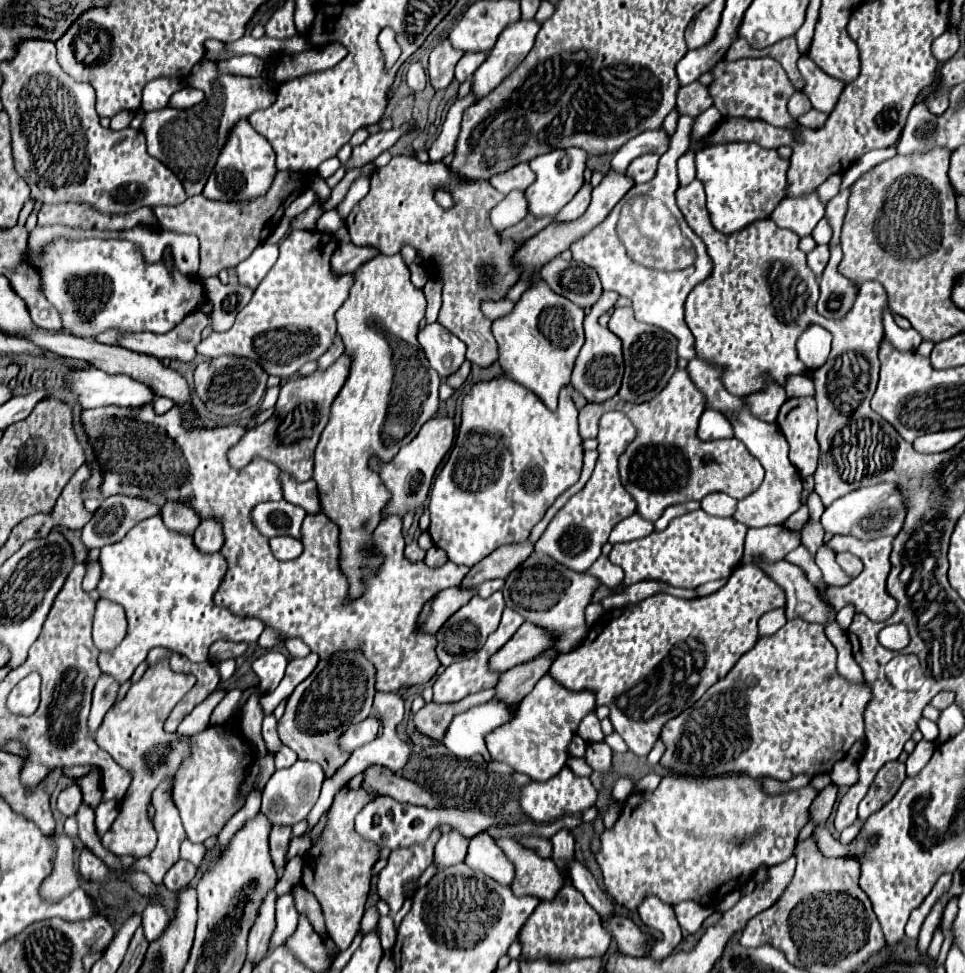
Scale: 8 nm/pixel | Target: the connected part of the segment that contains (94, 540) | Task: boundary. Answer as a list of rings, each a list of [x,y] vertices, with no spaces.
[[[114,495],[102,501],[92,519],[82,527],[82,543],[88,549],[118,543],[140,521],[156,515],[160,509],[144,499]]]

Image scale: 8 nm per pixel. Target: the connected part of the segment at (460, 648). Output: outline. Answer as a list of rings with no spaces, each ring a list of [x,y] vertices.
[[[502,591],[492,593],[488,599],[482,599],[482,597],[474,595],[464,607],[460,607],[460,609],[440,627],[440,631],[438,631],[438,635],[436,635],[436,639],[438,639],[436,653],[438,653],[440,663],[446,667],[446,665],[452,665],[452,663],[456,663],[456,661],[470,659],[476,651],[480,651],[480,647],[486,643],[486,637],[488,637],[492,631],[496,631],[496,627],[500,625],[502,611],[504,611]]]

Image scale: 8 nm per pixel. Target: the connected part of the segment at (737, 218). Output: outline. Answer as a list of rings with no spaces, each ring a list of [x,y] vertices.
[[[724,143],[704,147],[696,153],[698,179],[706,187],[706,207],[712,225],[722,233],[734,233],[746,225],[770,217],[774,207],[784,197],[788,161],[780,159],[774,149],[764,149],[756,143]]]

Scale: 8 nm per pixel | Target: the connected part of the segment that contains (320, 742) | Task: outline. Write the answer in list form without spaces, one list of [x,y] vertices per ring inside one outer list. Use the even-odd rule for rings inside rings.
[[[358,651],[336,653],[328,661],[320,661],[312,675],[288,697],[284,717],[278,721],[280,741],[290,745],[300,759],[318,761],[326,777],[330,777],[348,759],[348,753],[336,747],[336,737],[350,725],[364,721],[372,711],[372,697],[376,693],[374,673],[372,663]]]

